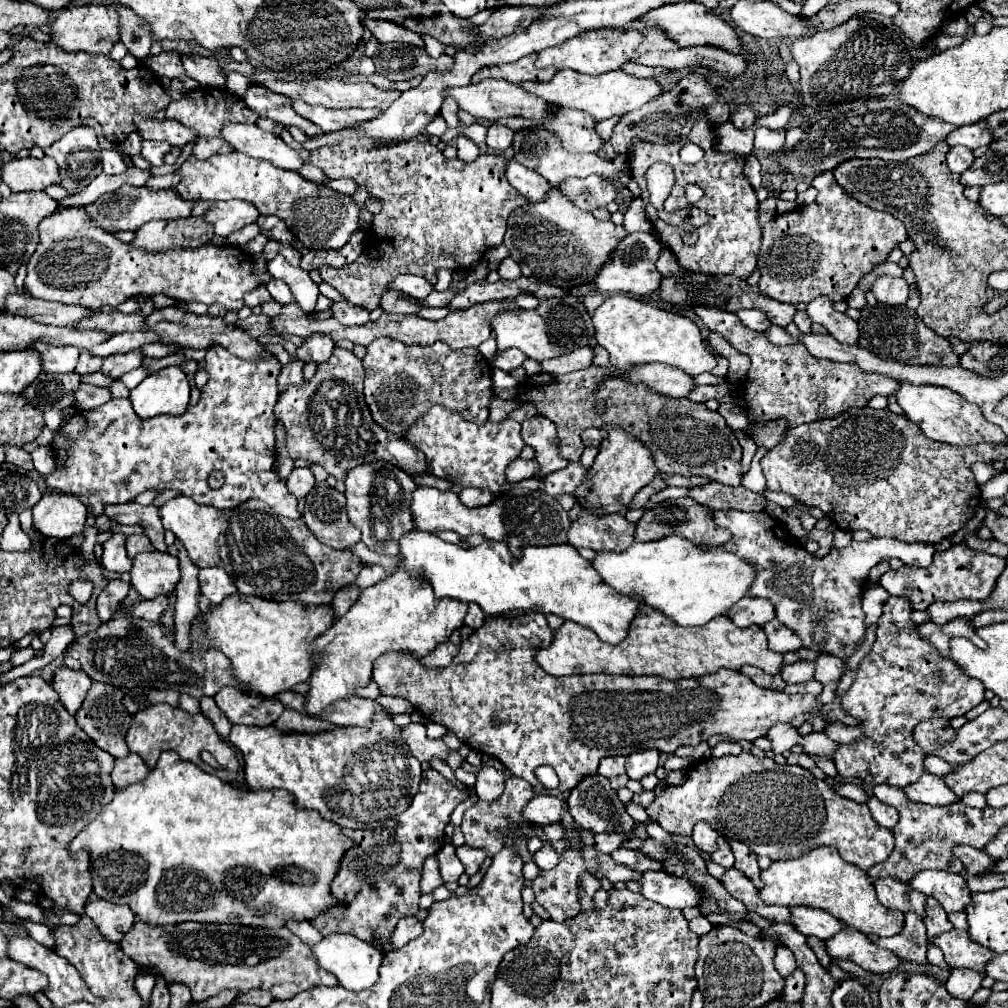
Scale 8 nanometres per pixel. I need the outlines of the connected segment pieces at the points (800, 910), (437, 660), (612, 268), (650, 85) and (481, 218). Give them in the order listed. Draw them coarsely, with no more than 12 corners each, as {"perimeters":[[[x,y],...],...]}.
{"perimeters":[[[791,908],[801,934],[829,940],[845,924],[829,912]],[[459,632],[419,662],[425,668],[445,668],[459,652]],[[649,232],[621,240],[593,286],[643,298],[659,290],[661,244]],[[557,72],[525,90],[595,120],[623,116],[663,94],[625,72]],[[425,134],[313,150],[383,202],[381,258],[327,284],[369,312],[399,274],[435,284],[503,242],[529,202],[503,154],[447,160]]]}

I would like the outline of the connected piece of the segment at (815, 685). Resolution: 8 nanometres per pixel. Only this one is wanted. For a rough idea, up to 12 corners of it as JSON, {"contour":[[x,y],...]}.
{"contour":[[817,680],[785,686],[787,694],[807,692],[819,696],[823,686]]}

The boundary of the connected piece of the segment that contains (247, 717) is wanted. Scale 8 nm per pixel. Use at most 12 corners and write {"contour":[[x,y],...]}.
{"contour":[[233,686],[215,702],[231,724],[275,724],[285,710],[277,698]]}

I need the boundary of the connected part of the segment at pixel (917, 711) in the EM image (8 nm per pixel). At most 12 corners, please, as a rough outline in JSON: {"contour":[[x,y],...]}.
{"contour":[[889,596],[843,708],[863,734],[839,776],[905,788],[913,728],[963,716],[983,684],[917,634]]}

